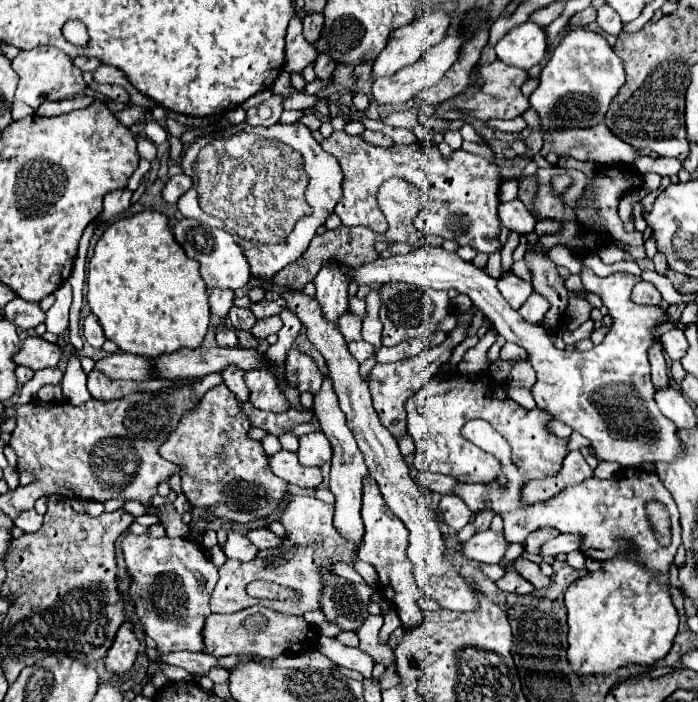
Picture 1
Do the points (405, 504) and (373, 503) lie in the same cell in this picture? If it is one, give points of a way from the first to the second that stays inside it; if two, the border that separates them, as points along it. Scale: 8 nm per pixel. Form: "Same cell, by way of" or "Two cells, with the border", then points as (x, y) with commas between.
Two cells, with the border (369, 474), (377, 482), (389, 509), (403, 521), (404, 526), (408, 529), (407, 557), (413, 563), (413, 573), (417, 583)

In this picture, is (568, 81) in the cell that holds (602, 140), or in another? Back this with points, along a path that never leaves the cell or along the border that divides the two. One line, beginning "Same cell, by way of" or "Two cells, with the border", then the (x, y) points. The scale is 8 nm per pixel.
Two cells, with the border (543, 134), (545, 134), (546, 132), (562, 131), (568, 128), (596, 127), (597, 125), (599, 125), (599, 123), (604, 122)

